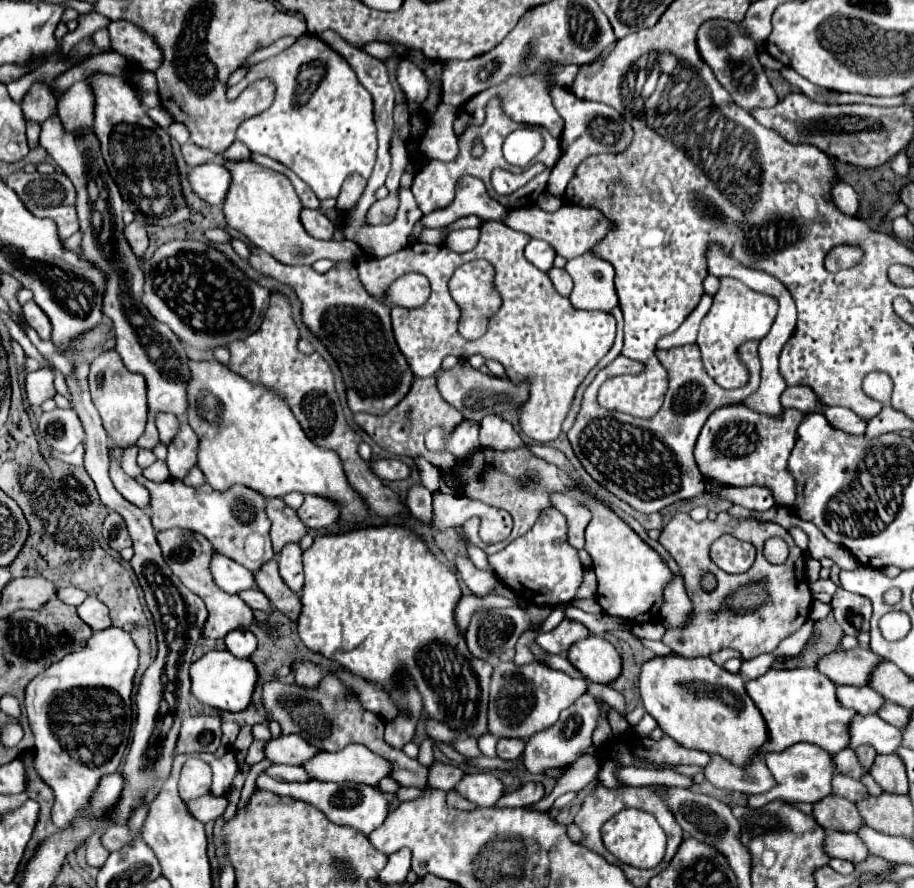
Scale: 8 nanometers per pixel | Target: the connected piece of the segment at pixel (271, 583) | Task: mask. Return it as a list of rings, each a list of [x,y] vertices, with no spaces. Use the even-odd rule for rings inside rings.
[[[272,558],[268,560],[256,574],[254,574],[256,586],[266,594],[270,604],[278,608],[282,614],[286,614],[290,620],[298,620],[300,616],[300,596],[292,594],[292,590],[284,584],[284,580],[278,574],[278,562]]]

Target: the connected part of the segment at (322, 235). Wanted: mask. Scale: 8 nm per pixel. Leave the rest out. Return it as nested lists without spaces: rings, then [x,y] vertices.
[[[302,210],[302,226],[306,228],[306,232],[314,238],[320,238],[320,240],[330,240],[332,238],[332,232],[334,232],[334,226],[332,222],[328,220],[326,214],[320,214],[320,210]]]

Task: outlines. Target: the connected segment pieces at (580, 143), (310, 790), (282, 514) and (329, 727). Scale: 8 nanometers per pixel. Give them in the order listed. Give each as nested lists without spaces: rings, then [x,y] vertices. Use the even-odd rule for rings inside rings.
[[[548,70],[546,88],[550,92],[550,98],[552,98],[552,104],[554,104],[556,112],[564,118],[564,130],[562,130],[562,138],[560,138],[562,156],[560,156],[558,164],[554,166],[554,170],[550,174],[548,192],[554,194],[554,196],[562,196],[564,190],[566,190],[566,184],[574,176],[574,168],[584,158],[588,158],[592,154],[602,154],[602,152],[622,152],[632,140],[632,128],[624,122],[624,118],[614,108],[610,108],[606,104],[600,104],[600,102],[580,100],[570,90],[554,84],[550,76],[552,76],[552,72]]]
[[[260,772],[258,780],[256,780],[256,788],[270,790],[278,796],[288,796],[288,798],[306,802],[306,804],[318,808],[320,812],[324,812],[330,822],[340,824],[340,826],[350,826],[362,834],[370,834],[372,830],[376,830],[388,816],[386,798],[380,794],[378,788],[366,786],[366,784],[354,784],[354,782],[334,784],[334,782],[316,782],[316,780],[312,780],[312,782],[280,782],[280,780],[274,780],[274,778],[266,776],[264,772]]]
[[[282,498],[266,500],[266,516],[272,520],[270,538],[276,556],[286,544],[298,544],[308,534],[308,528],[300,522],[296,510],[286,508]]]
[[[326,676],[316,688],[302,688],[294,682],[280,682],[270,680],[262,684],[262,706],[270,720],[276,720],[280,724],[282,734],[298,734],[308,744],[314,744],[318,750],[342,750],[348,744],[362,744],[370,748],[372,752],[378,752],[378,756],[386,756],[394,764],[394,772],[390,772],[390,778],[398,782],[398,786],[426,786],[426,772],[428,768],[420,766],[418,760],[408,758],[402,750],[390,748],[382,734],[384,734],[384,720],[368,710],[364,710],[356,698],[340,684],[336,676]]]

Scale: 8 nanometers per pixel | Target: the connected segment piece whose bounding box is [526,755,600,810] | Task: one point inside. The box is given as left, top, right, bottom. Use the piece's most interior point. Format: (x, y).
(584, 770)

